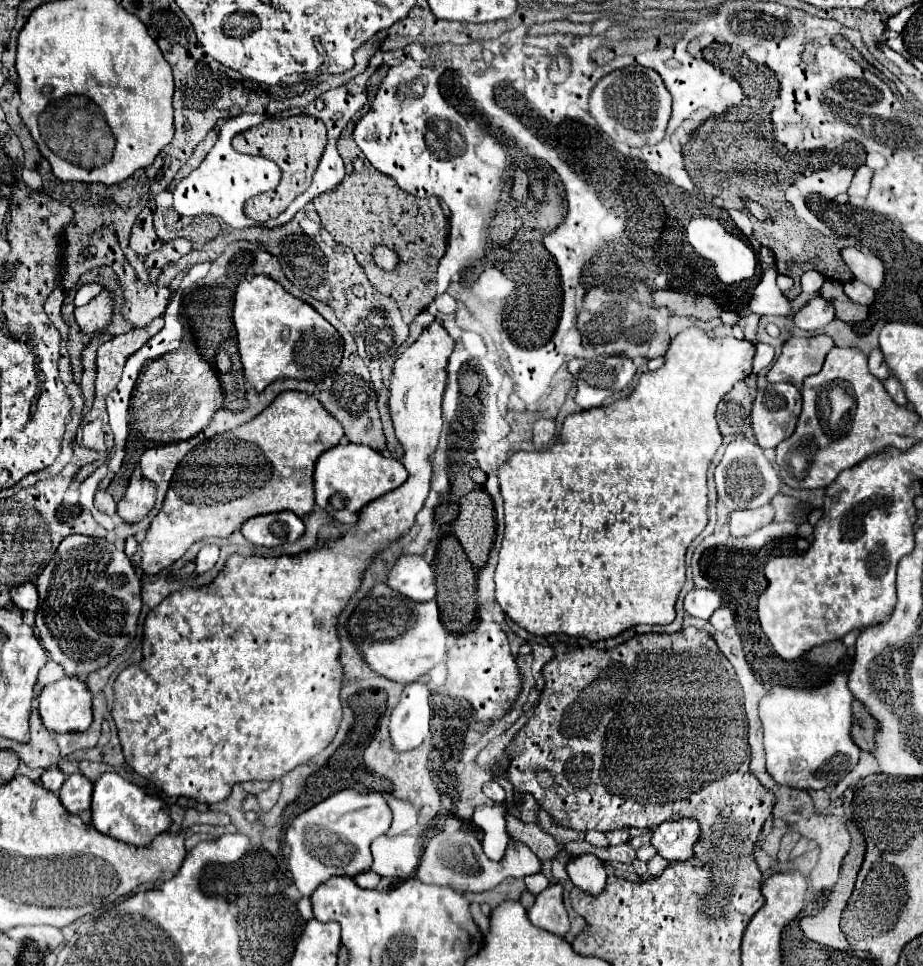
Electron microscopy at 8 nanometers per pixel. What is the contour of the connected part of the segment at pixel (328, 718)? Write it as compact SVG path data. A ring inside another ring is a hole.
M432 321L422 335L412 343L402 355L392 365L392 377L390 377L390 397L388 397L388 409L392 415L392 423L396 429L396 439L400 441L404 455L402 455L402 465L408 469L410 477L406 483L402 483L398 489L386 493L382 499L376 499L368 503L362 513L360 521L342 537L340 541L318 549L310 551L304 555L296 557L278 557L278 559L264 559L264 557L242 557L242 555L232 555L224 569L218 573L214 583L206 587L182 587L174 591L170 597L166 597L158 607L154 607L144 621L144 659L138 665L126 667L114 681L114 711L112 717L116 721L118 733L120 733L120 743L124 749L126 763L142 777L152 781L154 787L162 789L170 797L192 797L200 803L218 803L230 795L232 785L242 783L242 781L252 781L252 779L280 779L284 773L292 771L296 765L302 765L310 761L314 755L318 755L322 749L328 747L328 743L334 739L340 719L342 719L342 703L340 703L340 687L342 687L342 667L338 665L338 655L340 655L340 641L338 641L338 615L346 601L356 593L358 583L362 579L362 571L366 569L366 563L374 559L384 547L388 547L392 541L404 535L406 529L414 525L416 513L422 509L424 499L430 489L430 477L432 477L432 465L430 459L438 447L440 431L442 431L442 395L446 389L446 367L448 367L448 357L454 351L454 339L446 333L446 329L438 323Z

